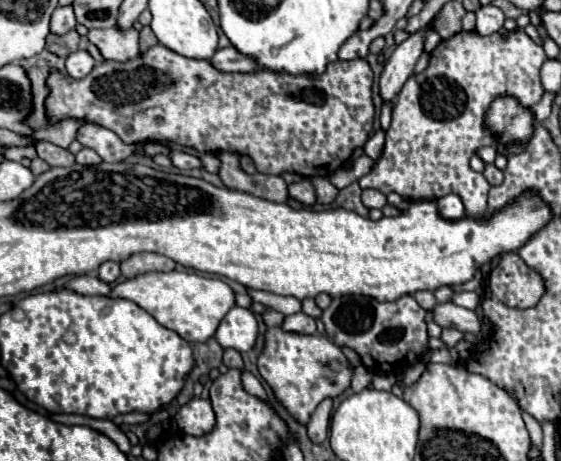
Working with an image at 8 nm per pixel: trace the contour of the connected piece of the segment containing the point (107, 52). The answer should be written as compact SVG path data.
M91 29L87 39L101 51L105 59L129 61L139 55L139 33L135 29Z

